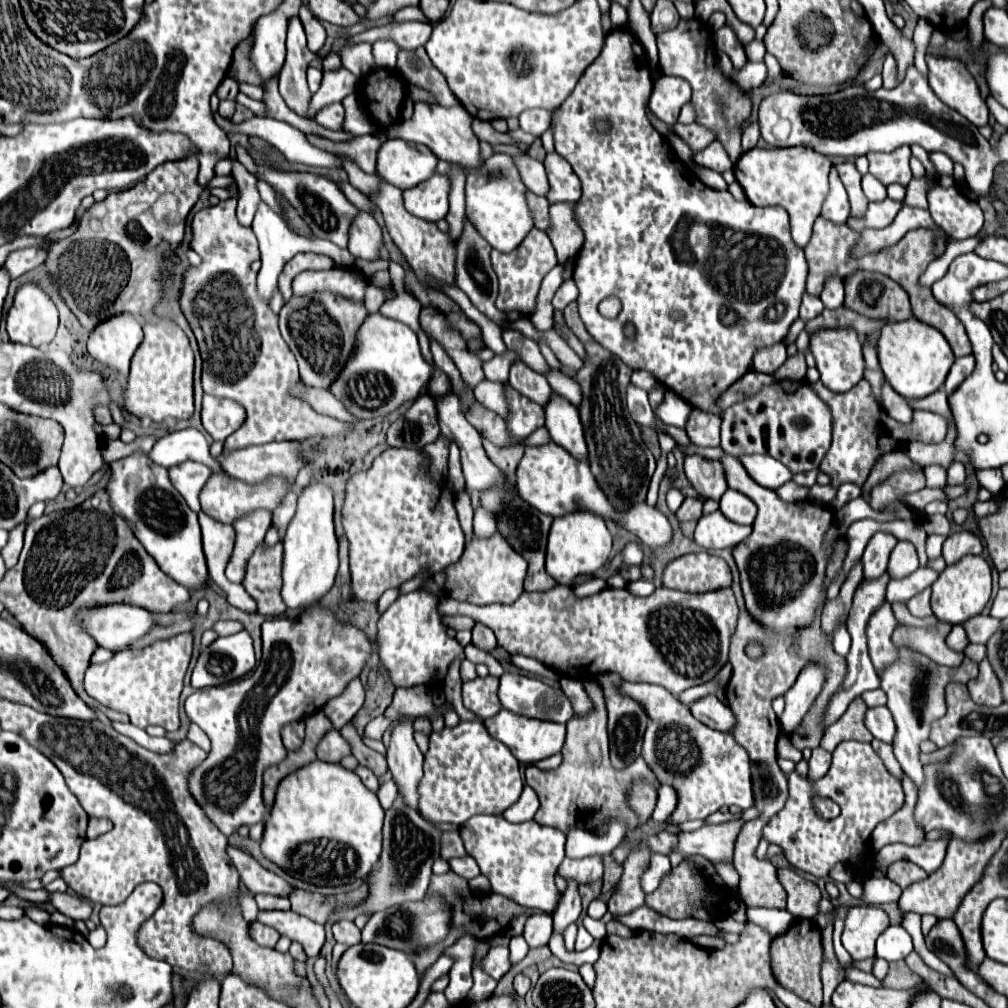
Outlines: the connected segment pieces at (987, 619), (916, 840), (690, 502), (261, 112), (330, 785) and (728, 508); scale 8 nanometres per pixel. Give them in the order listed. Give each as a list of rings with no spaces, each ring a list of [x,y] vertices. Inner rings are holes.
[[[976,615],[964,623],[964,629],[970,643],[988,643],[988,637],[1000,629],[1000,619],[990,615]]]
[[[906,775],[902,781],[902,787],[906,793],[906,801],[904,801],[902,809],[898,809],[888,821],[882,821],[874,829],[872,839],[870,839],[874,851],[882,849],[888,843],[896,843],[896,841],[906,843],[906,845],[920,845],[924,841],[924,829],[914,819],[914,807],[916,807],[916,799],[918,799],[916,787]]]
[[[686,497],[682,507],[676,511],[680,521],[688,521],[688,519],[700,519],[702,517],[702,499],[700,497]]]
[[[238,93],[236,101],[238,101],[238,103],[242,103],[244,107],[252,109],[252,111],[254,111],[254,115],[258,115],[258,117],[266,117],[266,113],[268,113],[268,109],[266,109],[266,105],[264,105],[262,101],[254,101],[254,99],[246,97],[244,93]]]
[[[314,761],[278,785],[262,853],[290,875],[314,885],[348,885],[368,877],[382,851],[384,809],[354,771]]]
[[[728,489],[722,495],[720,511],[734,523],[742,523],[742,525],[752,525],[756,517],[756,505],[746,495],[732,489]]]

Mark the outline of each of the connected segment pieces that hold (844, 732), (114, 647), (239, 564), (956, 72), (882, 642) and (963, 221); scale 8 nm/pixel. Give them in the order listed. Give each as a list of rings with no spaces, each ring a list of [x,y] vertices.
[[[856,697],[850,707],[846,709],[846,713],[824,731],[822,743],[820,747],[824,747],[826,751],[834,751],[836,745],[840,745],[846,739],[854,739],[854,741],[864,741],[870,743],[874,737],[872,733],[866,729],[864,725],[864,713],[866,713],[866,705],[860,697]]]
[[[132,605],[84,609],[80,619],[84,629],[98,641],[98,645],[114,653],[140,641],[156,625],[156,619],[150,611]]]
[[[256,509],[256,513],[250,513],[248,517],[240,517],[240,521],[232,523],[236,531],[236,545],[226,567],[228,581],[232,583],[242,581],[246,561],[256,549],[256,545],[264,539],[270,523],[272,523],[272,513],[268,513],[268,509]]]
[[[926,55],[926,63],[930,71],[928,83],[932,91],[938,95],[938,99],[946,103],[950,109],[956,109],[976,127],[988,125],[988,105],[982,99],[980,89],[974,77],[964,67],[964,63],[934,55]]]
[[[886,601],[868,621],[868,647],[870,647],[870,659],[874,667],[880,671],[888,663],[896,659],[896,649],[892,645],[892,629],[896,627],[896,619],[892,613],[890,603]]]
[[[936,183],[928,191],[928,205],[936,225],[952,239],[968,239],[982,231],[980,205],[964,197],[956,183],[952,187]]]

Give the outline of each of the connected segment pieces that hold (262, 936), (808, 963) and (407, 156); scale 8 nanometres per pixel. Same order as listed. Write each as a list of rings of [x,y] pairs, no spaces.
[[[256,921],[250,925],[250,937],[264,947],[274,947],[280,939],[280,933],[274,927],[268,927],[268,925]]]
[[[796,919],[794,925],[782,937],[772,939],[770,943],[770,965],[774,977],[790,991],[798,993],[802,999],[812,1005],[822,1005],[822,981],[820,981],[820,963],[822,963],[822,933],[812,919]]]
[[[388,139],[378,151],[376,169],[388,183],[410,189],[432,177],[436,165],[438,159],[428,147],[406,143],[402,139]]]

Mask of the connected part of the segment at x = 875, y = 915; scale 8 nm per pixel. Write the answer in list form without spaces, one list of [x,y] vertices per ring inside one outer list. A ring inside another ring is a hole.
[[[850,907],[844,919],[842,945],[854,961],[872,959],[878,935],[888,927],[888,915],[880,907]]]

